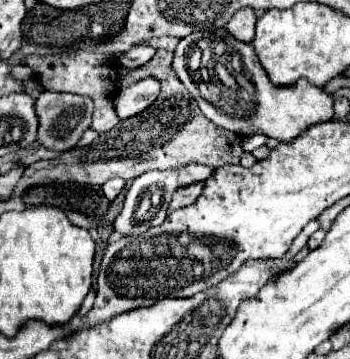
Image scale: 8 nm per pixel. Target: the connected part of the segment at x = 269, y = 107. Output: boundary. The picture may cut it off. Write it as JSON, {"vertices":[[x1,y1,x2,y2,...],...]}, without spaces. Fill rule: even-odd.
{"vertices":[[224,28,214,32,210,38,208,38,208,34,202,34,202,32,190,36,188,40,182,38,178,48,174,50,174,64,172,66,174,66,174,72,178,74,180,82,190,92,192,100,202,110,202,114,206,118,210,118,216,126,230,130,230,132,236,132,240,136,264,134,268,138,276,138,276,140,282,140,282,142,294,142,310,126,334,120,334,98,332,98,332,94,314,86,306,78,298,80,294,86,274,86,268,80,268,74,258,64,258,58,254,54,252,46,238,42,236,38,230,38,230,34,226,34],[198,50,202,50,204,56,206,56,204,64,198,64]]}

